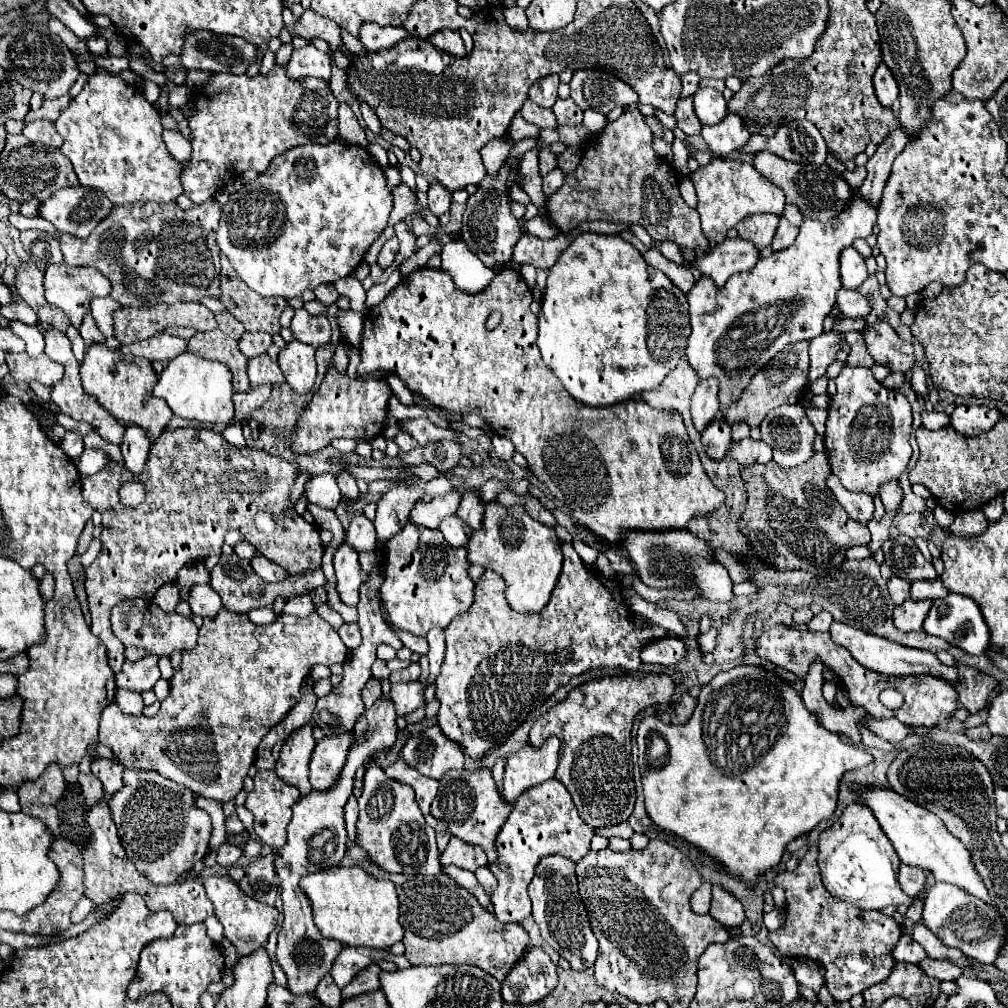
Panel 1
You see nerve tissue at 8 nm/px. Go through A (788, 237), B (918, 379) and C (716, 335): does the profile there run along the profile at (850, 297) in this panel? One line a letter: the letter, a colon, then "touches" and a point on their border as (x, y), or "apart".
A: apart
B: apart
C: touches (836, 295)

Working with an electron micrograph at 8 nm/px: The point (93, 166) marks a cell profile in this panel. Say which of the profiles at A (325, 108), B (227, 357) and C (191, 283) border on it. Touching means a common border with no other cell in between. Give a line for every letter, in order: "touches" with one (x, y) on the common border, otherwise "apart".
A: touches (180, 180)
B: apart
C: touches (144, 201)

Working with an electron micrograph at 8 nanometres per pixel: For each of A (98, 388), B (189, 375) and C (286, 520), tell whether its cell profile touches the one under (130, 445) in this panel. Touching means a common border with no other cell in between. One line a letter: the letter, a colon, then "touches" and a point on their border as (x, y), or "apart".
A: touches (144, 430)
B: apart
C: touches (144, 466)

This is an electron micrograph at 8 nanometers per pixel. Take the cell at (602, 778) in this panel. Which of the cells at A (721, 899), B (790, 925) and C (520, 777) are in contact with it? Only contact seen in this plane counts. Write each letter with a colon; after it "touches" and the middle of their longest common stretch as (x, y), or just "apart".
A: apart
B: apart
C: touches (558, 752)

